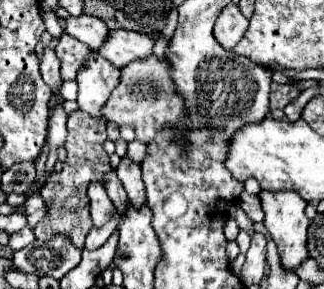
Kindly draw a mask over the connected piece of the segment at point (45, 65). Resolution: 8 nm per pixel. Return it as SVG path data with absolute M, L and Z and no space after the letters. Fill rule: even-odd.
M48 47L44 49L40 59L40 73L42 73L42 79L48 83L48 87L54 93L58 93L62 87L62 77L60 77L60 61L54 55L54 49L48 49Z

